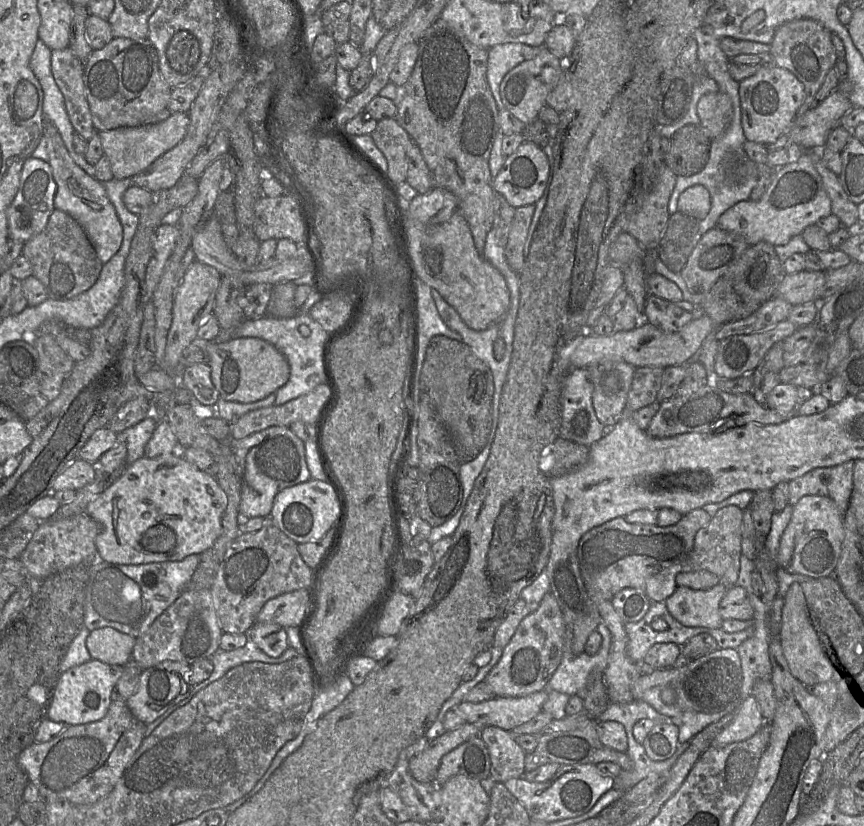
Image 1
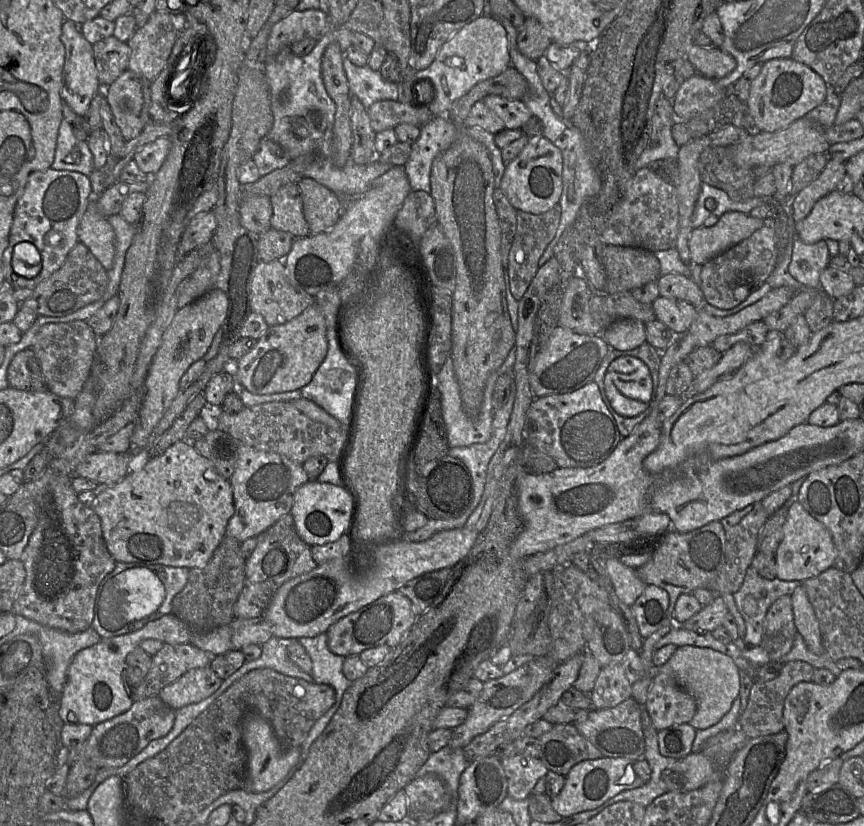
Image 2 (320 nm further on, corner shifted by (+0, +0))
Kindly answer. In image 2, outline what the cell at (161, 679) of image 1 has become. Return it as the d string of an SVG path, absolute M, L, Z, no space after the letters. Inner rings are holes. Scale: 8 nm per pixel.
M210 666L195 668L164 687L158 697L173 710L178 710L206 699L220 687L222 681Z

